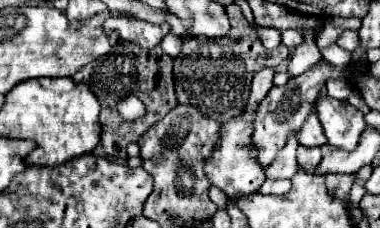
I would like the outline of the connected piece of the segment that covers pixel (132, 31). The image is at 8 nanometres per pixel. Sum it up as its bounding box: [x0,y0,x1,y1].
[104,16,170,50]

